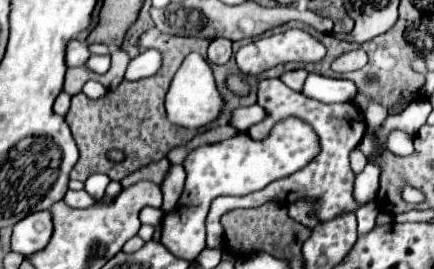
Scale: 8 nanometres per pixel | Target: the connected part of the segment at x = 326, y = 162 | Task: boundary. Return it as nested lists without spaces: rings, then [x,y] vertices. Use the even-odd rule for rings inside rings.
[[[260,79],[258,81],[258,103],[268,111],[268,117],[264,119],[264,123],[258,123],[248,129],[248,135],[252,139],[266,139],[270,135],[272,127],[276,123],[280,123],[280,119],[296,115],[296,119],[304,119],[316,131],[316,135],[320,139],[320,155],[316,155],[316,159],[312,159],[300,171],[296,171],[284,179],[276,179],[262,191],[256,191],[256,193],[250,193],[244,197],[216,197],[210,205],[210,213],[206,218],[206,247],[224,247],[225,234],[220,217],[238,207],[260,207],[266,201],[278,201],[282,205],[292,205],[300,197],[312,197],[312,199],[320,201],[318,217],[322,221],[336,219],[336,215],[342,215],[344,211],[356,213],[360,207],[364,207],[364,205],[358,205],[354,199],[354,171],[350,169],[350,161],[348,161],[350,151],[362,141],[364,131],[366,131],[364,113],[358,107],[354,107],[352,103],[326,105],[316,99],[308,99],[306,95],[288,89],[280,79]]]

